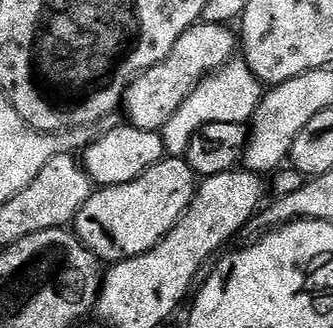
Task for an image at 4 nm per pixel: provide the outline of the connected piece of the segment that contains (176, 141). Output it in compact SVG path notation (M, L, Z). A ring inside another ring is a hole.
M232 59L216 73L208 73L205 80L188 95L185 103L177 107L173 119L169 119L169 123L163 125L161 136L166 156L183 157L185 147L193 139L196 131L209 123L247 125L254 117L264 92L263 82L256 79L247 62L242 59Z

